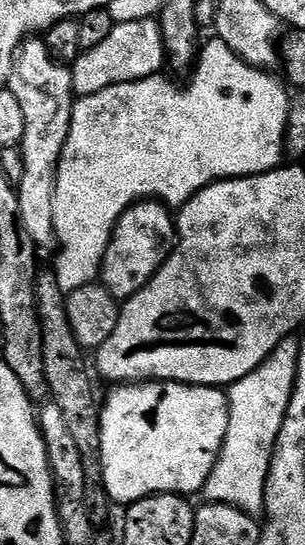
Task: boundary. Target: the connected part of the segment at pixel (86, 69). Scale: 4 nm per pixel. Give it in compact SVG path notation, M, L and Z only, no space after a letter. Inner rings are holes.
M156 19L114 24L111 34L107 34L107 39L99 42L99 46L82 52L72 61L73 95L80 98L99 94L99 90L107 90L111 86L155 76L166 64L165 38Z

